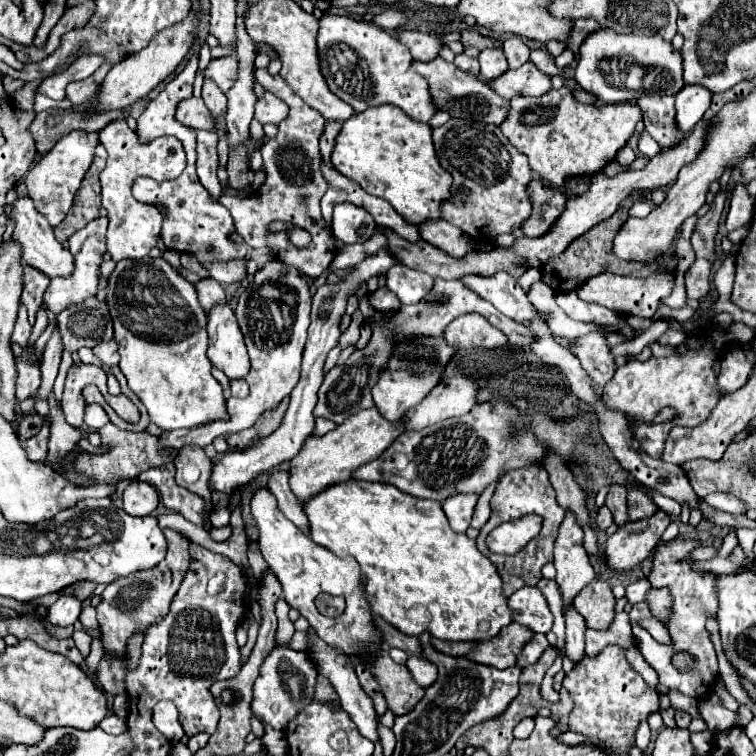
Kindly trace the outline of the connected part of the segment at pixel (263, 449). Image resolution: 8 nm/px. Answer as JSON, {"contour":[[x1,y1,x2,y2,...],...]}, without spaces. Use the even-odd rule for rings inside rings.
{"contour":[[378,252,368,256,362,264,358,264,348,276,342,278,342,282,336,284,322,284,316,294,312,296,312,324,308,328,308,342,304,348,304,358,302,358,302,372,300,372,300,382,298,386,292,390,290,394,290,406,286,410,286,416,280,424,280,428,276,432,272,432,270,436,266,436,266,440,262,438,254,448,246,450,246,452,234,452,234,454,226,454,214,468,212,468,212,476,210,476,210,486,214,490,226,492,230,494,232,490,236,490,242,484,248,484,250,480,254,480,258,474,276,468,278,464,292,460,300,450,302,444,312,436,314,432,314,406,318,402,318,390,322,386,324,380,324,362,328,352,338,344,340,338,340,318,344,316,346,310,346,300,350,294,356,292,358,284,368,280,374,274,384,274,388,268,392,268,398,260,394,260,394,256,390,256,390,252]]}

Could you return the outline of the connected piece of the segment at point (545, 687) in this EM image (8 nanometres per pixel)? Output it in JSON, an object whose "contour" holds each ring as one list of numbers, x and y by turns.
{"contour":[[558,658,558,660,552,664,552,668,547,670,546,676,544,676,544,680,542,680,540,693,543,698,554,699,555,702,559,701,559,692,554,690,554,676,556,676,560,670,562,670,562,660]]}

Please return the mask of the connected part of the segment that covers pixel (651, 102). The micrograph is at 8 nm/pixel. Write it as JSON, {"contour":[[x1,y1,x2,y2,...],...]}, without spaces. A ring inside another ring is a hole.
{"contour":[[640,96,636,102,642,108,646,132,662,146,678,144,684,134,678,132,674,120,674,96]]}

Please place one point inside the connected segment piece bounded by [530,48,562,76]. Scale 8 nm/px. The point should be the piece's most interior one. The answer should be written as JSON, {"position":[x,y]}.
{"position":[542,60]}

